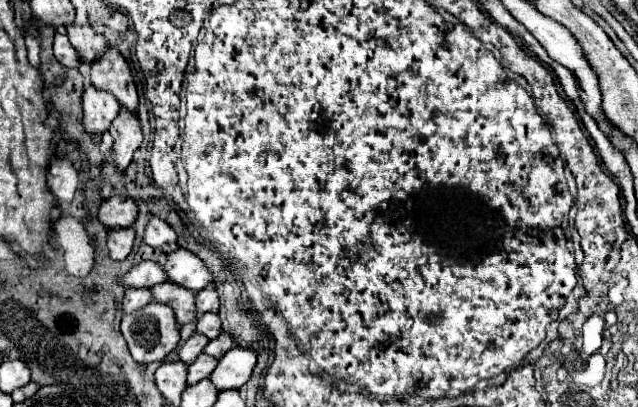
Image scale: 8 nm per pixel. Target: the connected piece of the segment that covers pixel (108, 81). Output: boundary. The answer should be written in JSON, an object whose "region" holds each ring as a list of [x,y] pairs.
{"region":[[[108,46],[104,54],[96,56],[90,66],[92,84],[100,90],[112,92],[122,106],[138,108],[138,94],[132,70],[116,46]]]}

